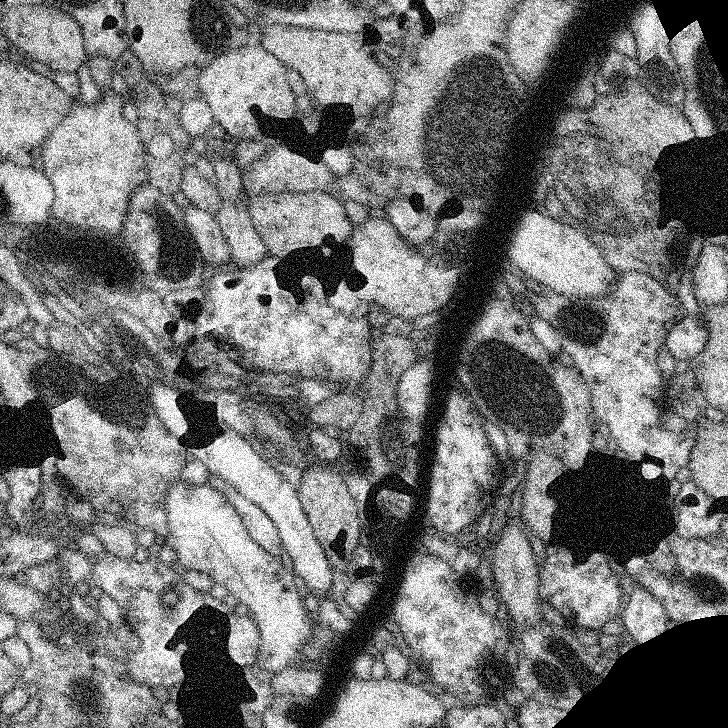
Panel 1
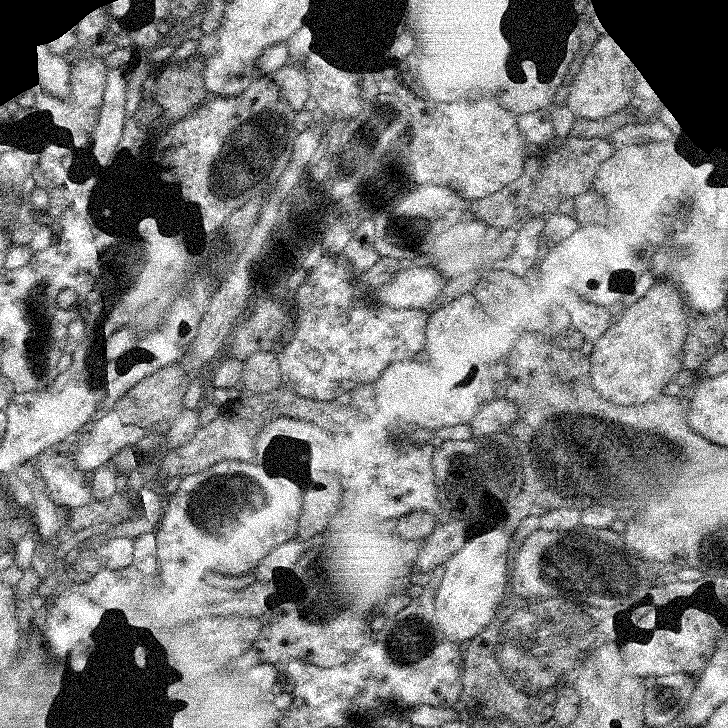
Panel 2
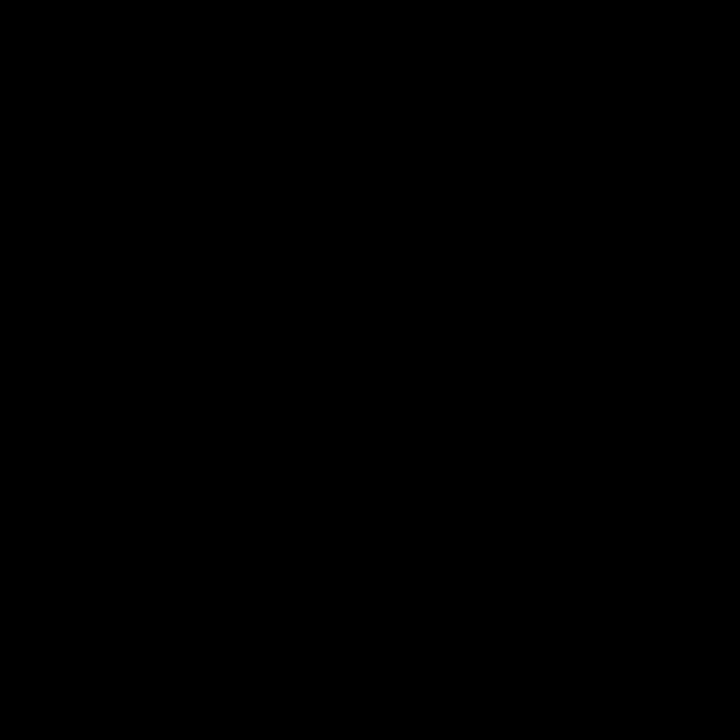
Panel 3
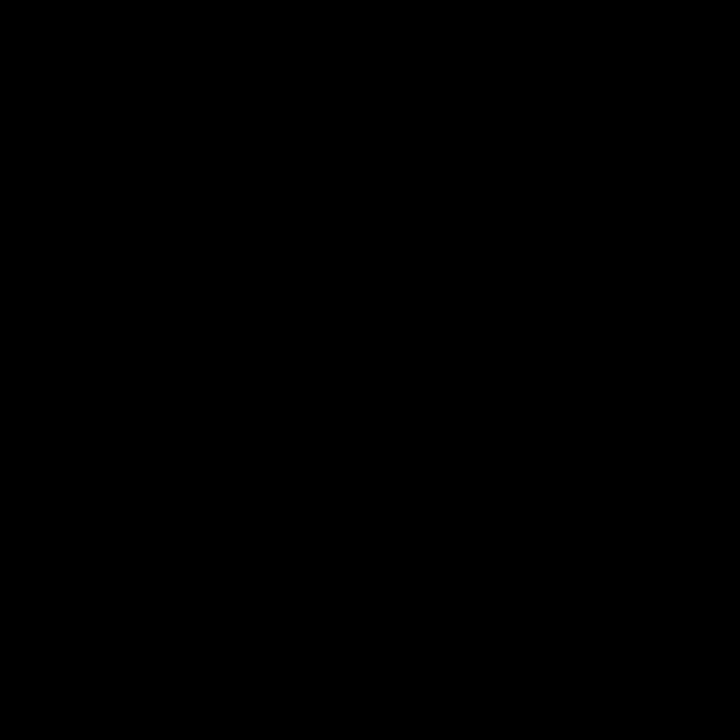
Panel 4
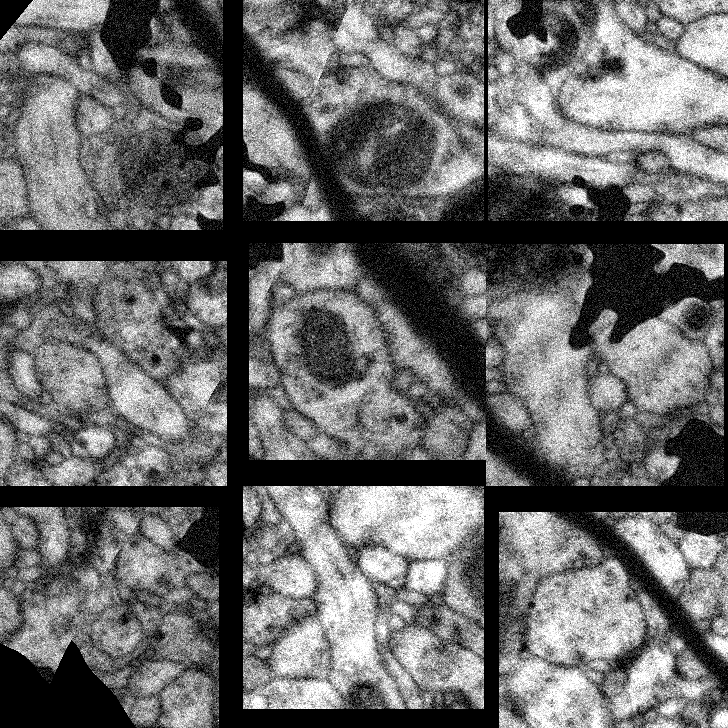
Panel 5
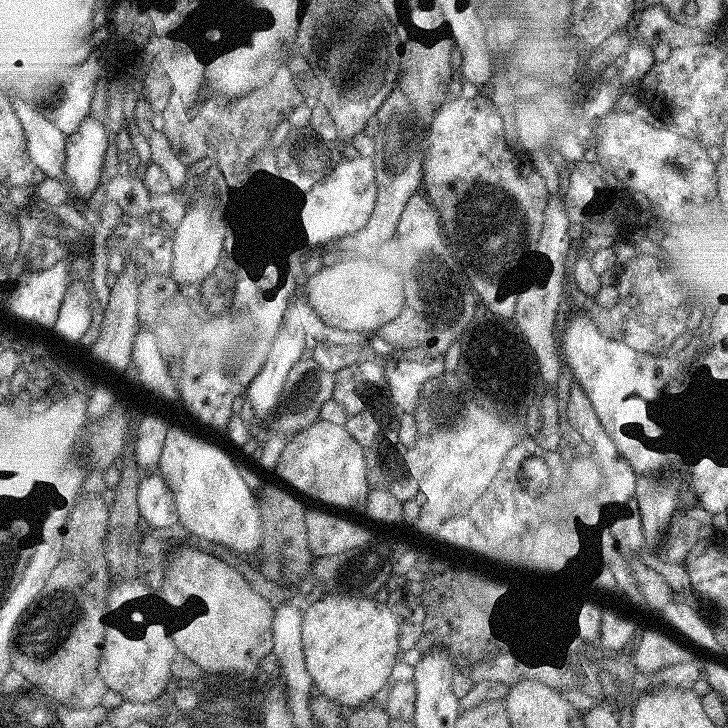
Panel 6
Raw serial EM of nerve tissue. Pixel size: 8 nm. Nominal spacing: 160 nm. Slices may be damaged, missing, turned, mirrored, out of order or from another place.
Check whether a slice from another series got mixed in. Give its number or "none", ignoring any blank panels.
none

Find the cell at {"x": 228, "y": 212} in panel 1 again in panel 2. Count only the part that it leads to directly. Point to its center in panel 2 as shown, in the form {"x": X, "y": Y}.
{"x": 418, "y": 288}

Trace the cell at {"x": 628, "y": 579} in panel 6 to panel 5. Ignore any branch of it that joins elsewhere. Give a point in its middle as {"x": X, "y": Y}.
{"x": 686, "y": 190}

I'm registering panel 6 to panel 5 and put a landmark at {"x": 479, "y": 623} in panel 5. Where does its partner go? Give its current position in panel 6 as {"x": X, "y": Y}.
{"x": 138, "y": 583}

